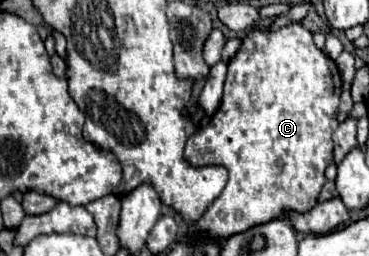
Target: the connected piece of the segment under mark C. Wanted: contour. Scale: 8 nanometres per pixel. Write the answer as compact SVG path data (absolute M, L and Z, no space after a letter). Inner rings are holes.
M301 23L285 25L273 33L263 29L249 31L243 39L243 47L229 61L225 93L217 113L211 117L209 125L199 127L185 145L185 159L189 165L221 165L231 169L221 195L195 221L195 231L199 235L211 235L211 239L227 239L259 223L285 217L287 211L307 213L317 203L317 195L325 183L325 169L333 159L331 137L339 125L339 97L341 75L335 61L315 47L311 31Z

